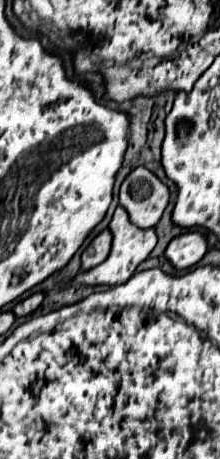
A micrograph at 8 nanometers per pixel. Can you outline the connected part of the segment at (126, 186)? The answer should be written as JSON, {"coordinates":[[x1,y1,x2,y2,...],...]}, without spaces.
{"coordinates":[[136,167,120,185,120,205,142,229,154,227,170,199,168,187,146,167]]}

